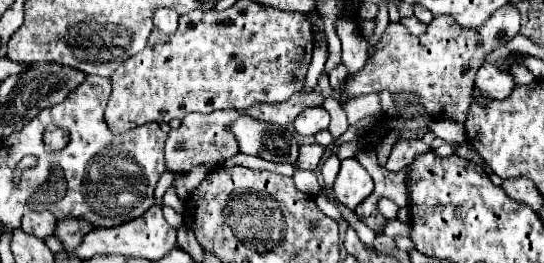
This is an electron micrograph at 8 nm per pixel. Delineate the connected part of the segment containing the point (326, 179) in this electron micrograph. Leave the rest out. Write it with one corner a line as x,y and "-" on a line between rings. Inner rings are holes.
331,155
325,165
323,165
323,193
327,195
329,189
333,189
333,183
335,183
335,177
339,173
339,159
335,159
335,155

